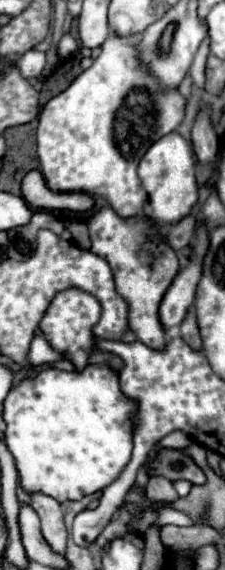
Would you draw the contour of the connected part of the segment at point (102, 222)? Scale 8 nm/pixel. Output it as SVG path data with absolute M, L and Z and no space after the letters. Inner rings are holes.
M106 205L88 219L88 231L92 241L90 251L108 261L114 273L116 289L130 307L130 329L144 345L162 349L164 329L158 321L158 305L178 273L178 257L160 233L160 223L152 217L118 217L118 213L114 213L110 205Z

